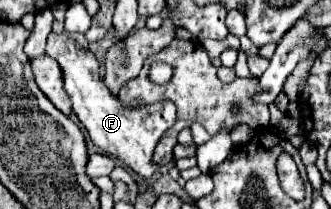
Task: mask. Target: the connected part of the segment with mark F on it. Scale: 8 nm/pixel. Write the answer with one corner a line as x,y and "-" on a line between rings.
66,32
62,34
50,34
46,44
46,54
52,56
64,76
64,88
70,96
72,110
78,116
78,120
88,130
92,142
100,146
110,156
122,160
132,172
140,174
142,178
150,178
154,174
152,166
152,152
162,138
162,134
174,126
176,122
176,104
172,100
158,100
154,104
142,104
138,100
136,110
132,106
126,106
120,102
116,94
110,92
106,84
102,84
100,76
100,64
98,58
84,46
80,46
72,36

